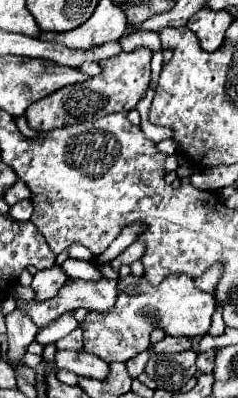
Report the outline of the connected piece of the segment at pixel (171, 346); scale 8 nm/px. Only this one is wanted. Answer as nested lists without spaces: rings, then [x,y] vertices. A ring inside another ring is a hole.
[[[166,336],[160,342],[152,344],[152,352],[184,352],[190,350],[192,344],[188,338],[174,338],[174,336]]]

